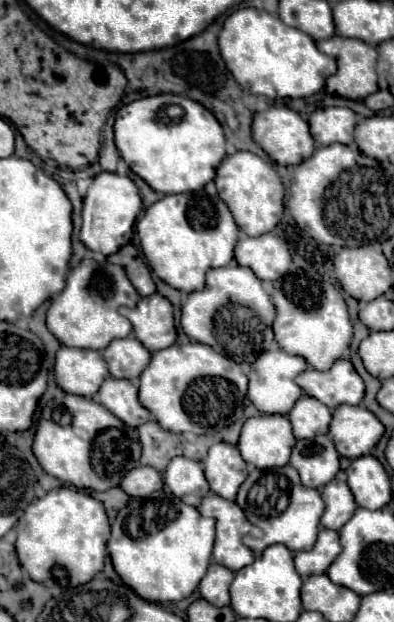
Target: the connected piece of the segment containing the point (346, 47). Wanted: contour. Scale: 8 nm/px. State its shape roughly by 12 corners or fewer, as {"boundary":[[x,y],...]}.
{"boundary":[[341,35],[317,41],[339,69],[327,93],[363,101],[377,91],[377,49]]}

